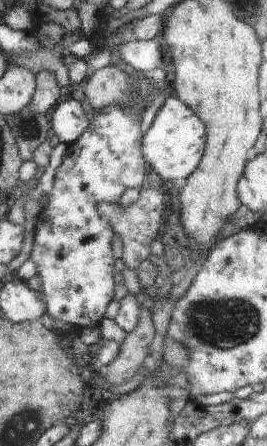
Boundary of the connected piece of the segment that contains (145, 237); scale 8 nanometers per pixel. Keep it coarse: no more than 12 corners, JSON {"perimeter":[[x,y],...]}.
{"perimeter":[[140,189],[129,206],[101,202],[97,214],[138,269],[164,221],[165,189]]}

